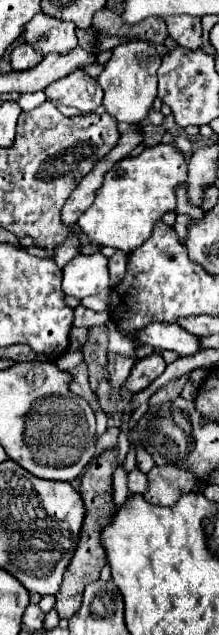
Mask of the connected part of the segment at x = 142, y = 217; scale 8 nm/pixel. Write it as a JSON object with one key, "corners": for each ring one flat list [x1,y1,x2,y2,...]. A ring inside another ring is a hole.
{"corners":[[157,144,145,148,139,156,127,156,119,160,105,174,103,186,97,190,93,204,77,220,77,226,95,244,133,252,151,236,153,224,161,220,167,210,175,210,175,186,185,180,185,156,175,146]]}

